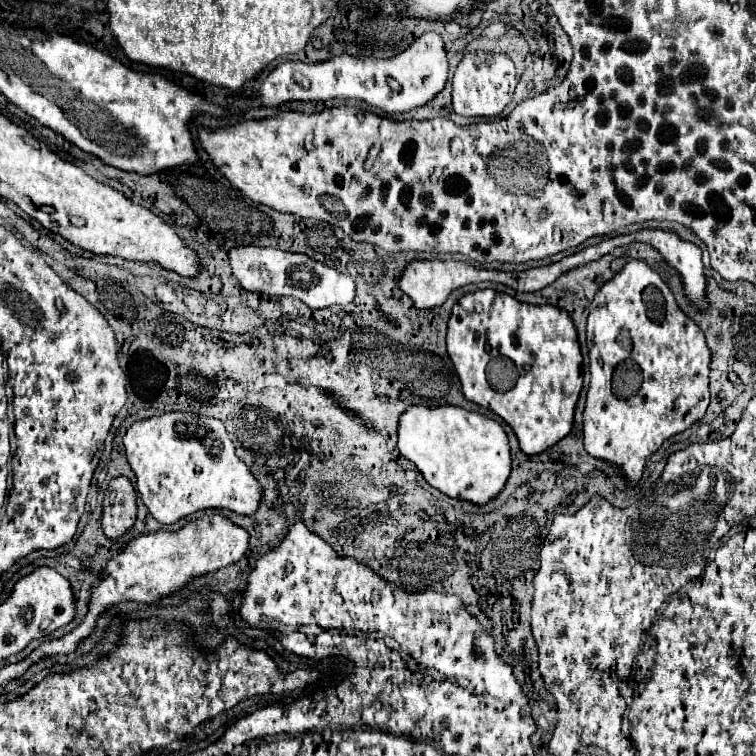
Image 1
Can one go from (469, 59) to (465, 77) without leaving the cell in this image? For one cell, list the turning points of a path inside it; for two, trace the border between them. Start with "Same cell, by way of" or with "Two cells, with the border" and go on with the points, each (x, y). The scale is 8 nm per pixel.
Same cell, by way of (467, 68)

